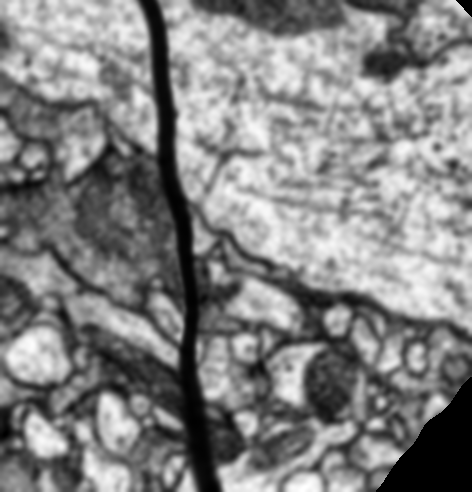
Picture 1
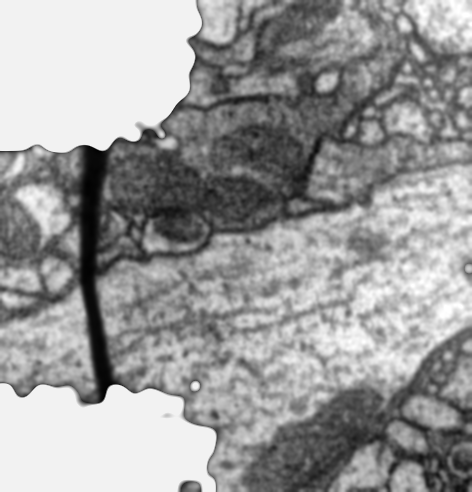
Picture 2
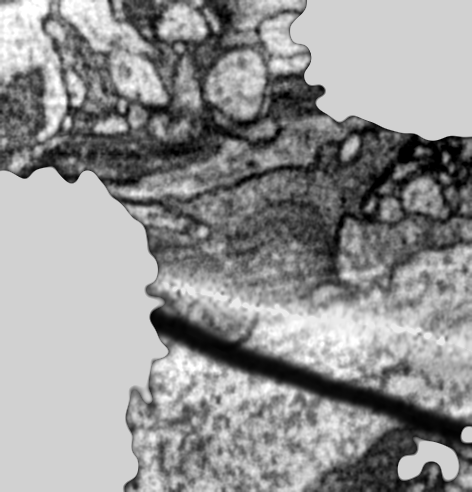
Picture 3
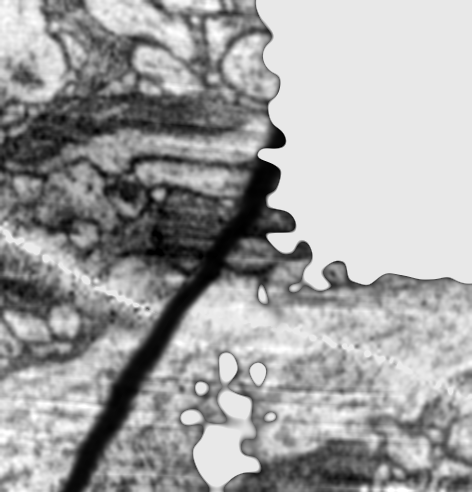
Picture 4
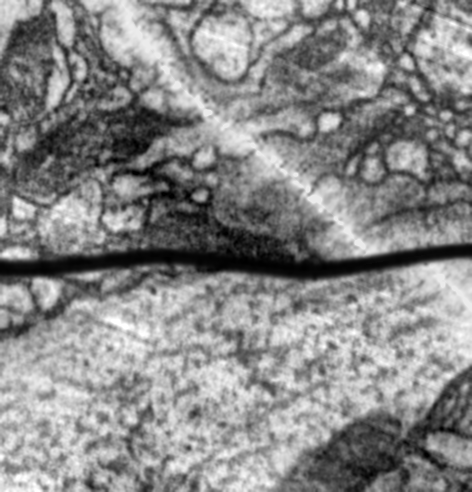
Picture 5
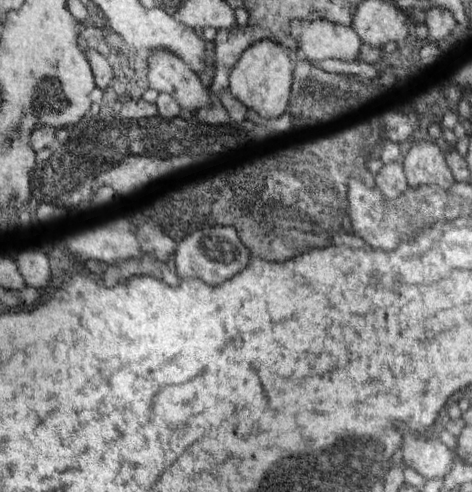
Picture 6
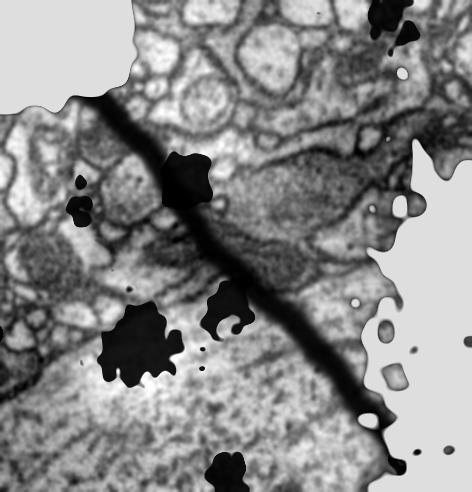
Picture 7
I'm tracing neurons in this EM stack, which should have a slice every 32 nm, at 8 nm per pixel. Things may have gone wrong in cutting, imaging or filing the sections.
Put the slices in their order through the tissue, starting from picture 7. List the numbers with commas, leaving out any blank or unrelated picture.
7, 5, 2, 3, 1, 6, 4

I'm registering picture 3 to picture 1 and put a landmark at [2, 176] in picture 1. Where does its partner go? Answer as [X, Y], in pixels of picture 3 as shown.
[394, 178]

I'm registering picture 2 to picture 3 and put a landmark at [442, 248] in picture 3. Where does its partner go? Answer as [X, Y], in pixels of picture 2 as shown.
[425, 172]

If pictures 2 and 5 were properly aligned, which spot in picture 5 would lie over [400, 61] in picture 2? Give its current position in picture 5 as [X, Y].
[401, 102]

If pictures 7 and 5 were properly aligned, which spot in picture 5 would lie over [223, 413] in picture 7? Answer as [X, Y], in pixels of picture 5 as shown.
[150, 418]

